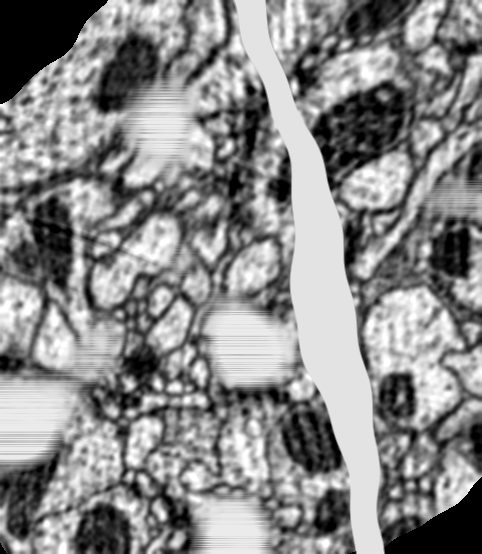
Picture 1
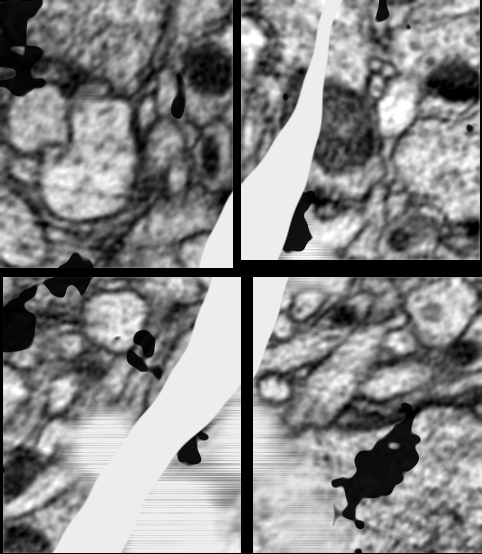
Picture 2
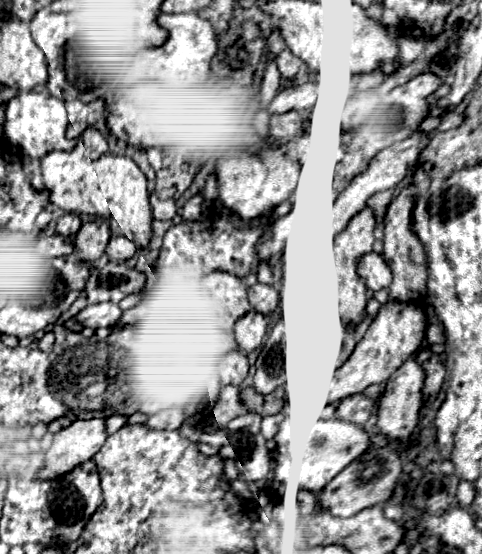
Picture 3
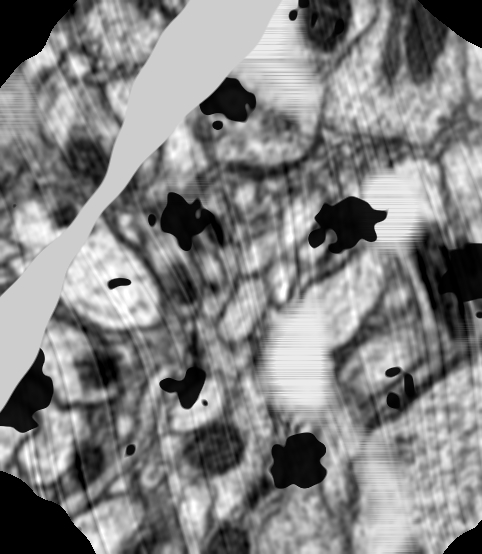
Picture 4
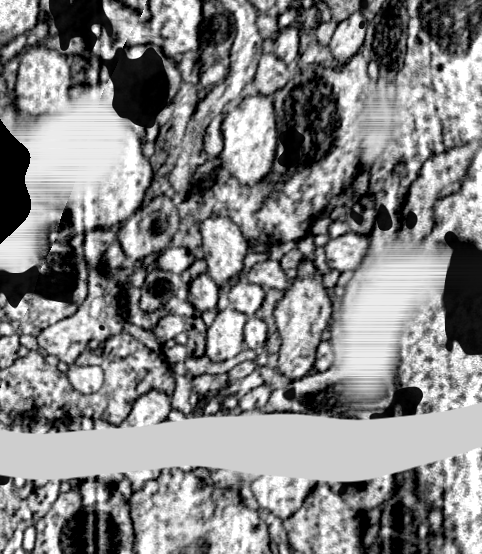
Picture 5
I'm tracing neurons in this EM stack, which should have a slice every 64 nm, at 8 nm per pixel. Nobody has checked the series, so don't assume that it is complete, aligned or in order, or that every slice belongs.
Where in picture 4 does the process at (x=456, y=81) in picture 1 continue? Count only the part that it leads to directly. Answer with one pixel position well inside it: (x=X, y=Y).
(x=153, y=472)

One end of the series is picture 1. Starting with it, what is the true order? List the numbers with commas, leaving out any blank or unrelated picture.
1, 5, 4, 2, 3

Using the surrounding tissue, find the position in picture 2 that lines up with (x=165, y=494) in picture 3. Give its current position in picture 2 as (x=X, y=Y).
(x=472, y=176)

